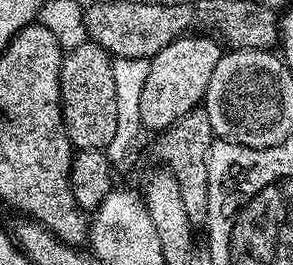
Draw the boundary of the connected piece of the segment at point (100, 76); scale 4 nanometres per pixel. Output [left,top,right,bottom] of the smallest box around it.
[60,40,117,150]

